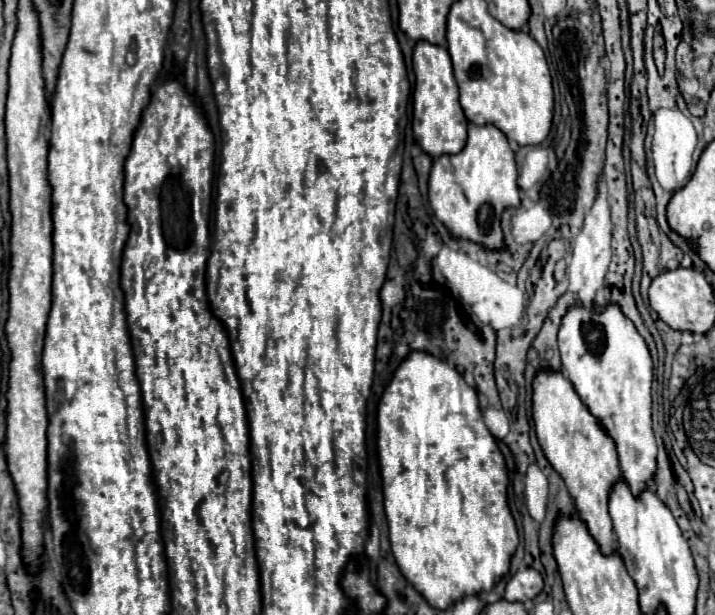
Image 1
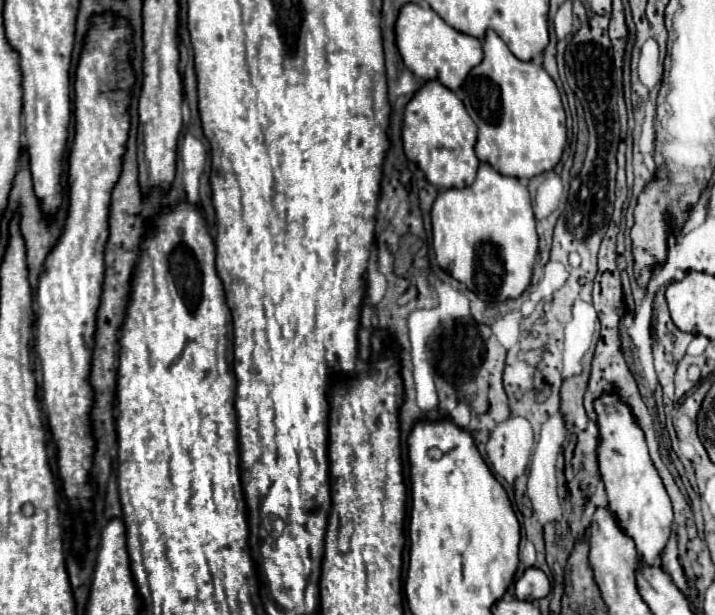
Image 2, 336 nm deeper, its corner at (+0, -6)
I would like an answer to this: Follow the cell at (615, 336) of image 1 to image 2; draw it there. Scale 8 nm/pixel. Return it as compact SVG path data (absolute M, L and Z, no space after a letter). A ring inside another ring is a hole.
M607 393L595 401L599 425L599 469L609 497L609 509L615 513L619 529L631 537L645 565L657 565L671 535L673 509L663 481L649 457L645 435L637 425L631 409L615 393Z

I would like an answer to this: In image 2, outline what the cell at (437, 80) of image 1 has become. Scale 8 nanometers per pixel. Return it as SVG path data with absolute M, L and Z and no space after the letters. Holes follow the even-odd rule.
M427 81L405 107L403 145L409 161L417 163L437 189L465 189L475 181L479 159L475 155L477 125L463 109L459 97L439 81Z

